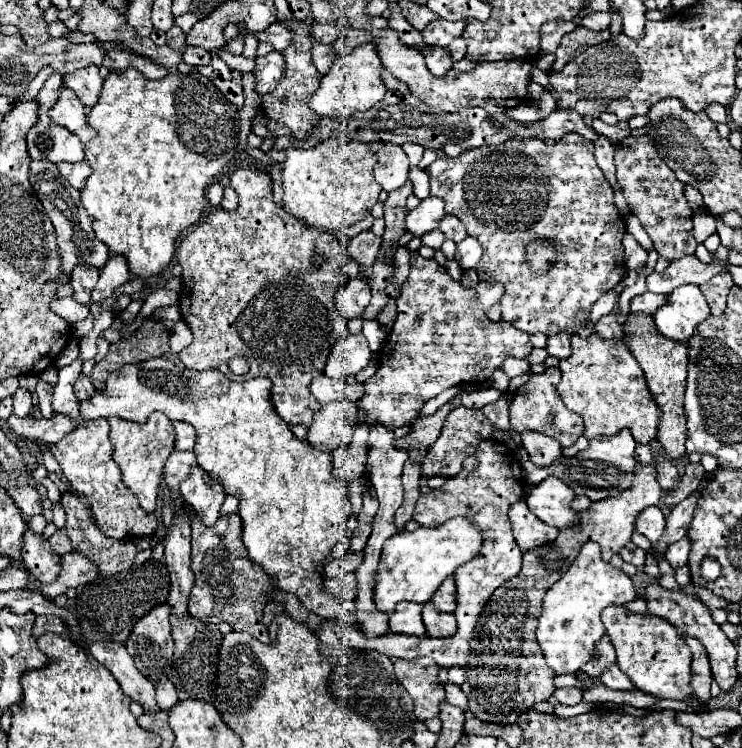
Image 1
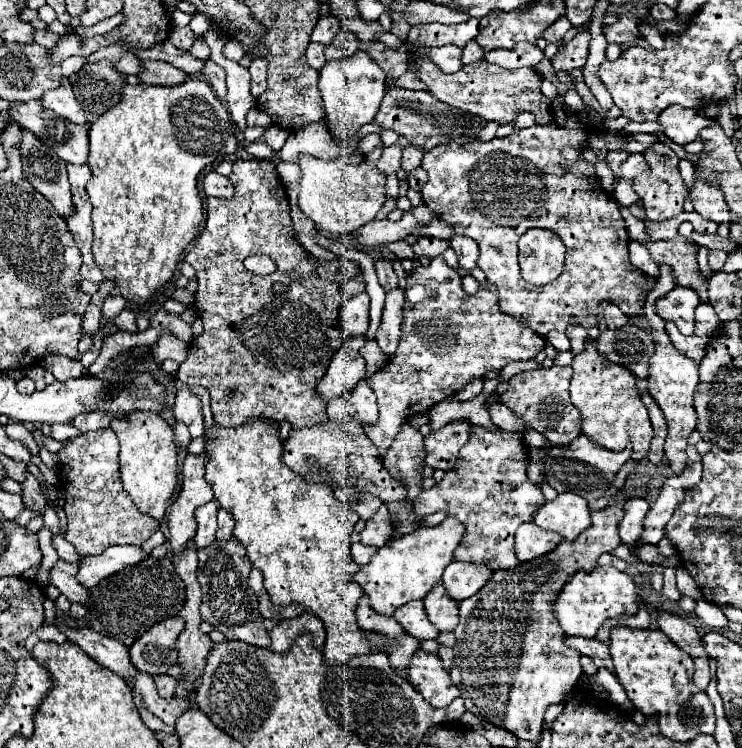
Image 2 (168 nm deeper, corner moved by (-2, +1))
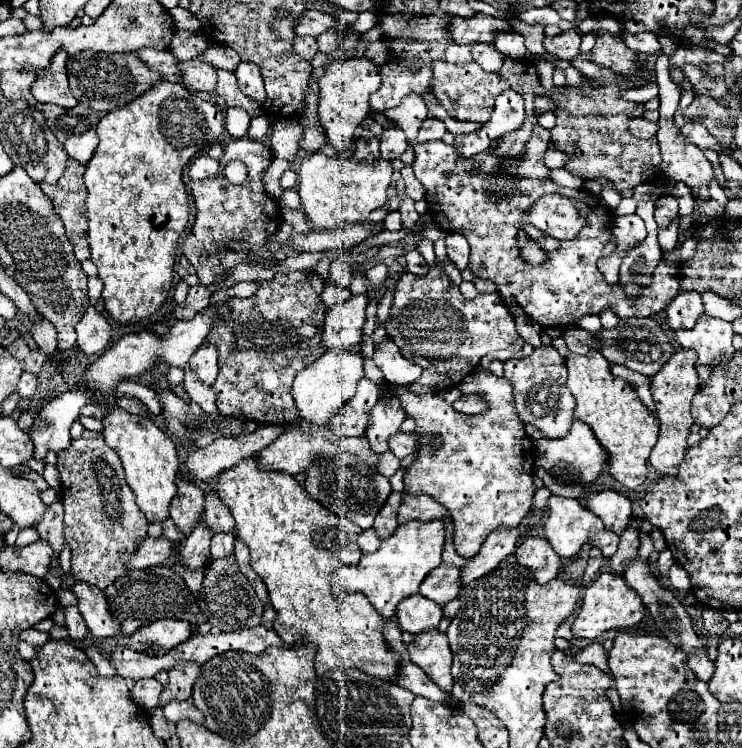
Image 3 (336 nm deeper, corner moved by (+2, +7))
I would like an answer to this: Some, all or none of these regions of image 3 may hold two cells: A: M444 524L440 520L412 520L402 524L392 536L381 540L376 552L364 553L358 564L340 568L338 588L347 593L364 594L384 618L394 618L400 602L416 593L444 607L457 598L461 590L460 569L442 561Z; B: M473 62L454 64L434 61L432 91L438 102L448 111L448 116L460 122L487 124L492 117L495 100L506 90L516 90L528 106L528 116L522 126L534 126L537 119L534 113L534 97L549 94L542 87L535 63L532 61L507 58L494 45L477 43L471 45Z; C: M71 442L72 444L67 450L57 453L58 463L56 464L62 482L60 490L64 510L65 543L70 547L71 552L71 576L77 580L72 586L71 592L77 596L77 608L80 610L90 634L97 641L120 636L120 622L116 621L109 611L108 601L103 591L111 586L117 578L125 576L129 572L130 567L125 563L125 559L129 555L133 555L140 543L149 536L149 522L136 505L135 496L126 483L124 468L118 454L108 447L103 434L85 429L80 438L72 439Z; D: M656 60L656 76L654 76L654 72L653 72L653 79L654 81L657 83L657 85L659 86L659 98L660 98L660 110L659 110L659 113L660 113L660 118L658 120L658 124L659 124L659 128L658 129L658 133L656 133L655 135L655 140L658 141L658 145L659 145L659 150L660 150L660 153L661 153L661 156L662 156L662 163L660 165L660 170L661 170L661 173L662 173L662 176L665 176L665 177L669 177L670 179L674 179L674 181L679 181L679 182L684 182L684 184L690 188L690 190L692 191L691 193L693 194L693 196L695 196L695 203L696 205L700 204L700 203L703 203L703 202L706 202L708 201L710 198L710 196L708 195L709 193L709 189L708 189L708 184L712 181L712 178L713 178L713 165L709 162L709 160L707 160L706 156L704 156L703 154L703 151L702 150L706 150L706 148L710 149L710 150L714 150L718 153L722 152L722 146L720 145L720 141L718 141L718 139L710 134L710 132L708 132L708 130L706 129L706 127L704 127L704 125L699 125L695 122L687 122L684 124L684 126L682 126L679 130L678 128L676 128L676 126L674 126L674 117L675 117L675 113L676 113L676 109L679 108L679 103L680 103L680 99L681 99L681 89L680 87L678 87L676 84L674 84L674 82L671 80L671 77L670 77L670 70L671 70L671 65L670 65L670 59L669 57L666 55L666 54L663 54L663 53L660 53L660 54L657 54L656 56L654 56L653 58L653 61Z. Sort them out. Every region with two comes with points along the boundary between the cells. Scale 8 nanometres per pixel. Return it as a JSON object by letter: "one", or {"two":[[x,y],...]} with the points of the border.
{"A":{"two":[[442,563],[436,566],[422,580],[418,586],[419,592]]},"B":{"two":[[506,57],[499,69],[492,72],[486,71],[473,61]]},"C":{"two":[[77,581],[91,583],[103,590]]},"D":{"two":[[680,129],[690,140],[701,150]]}}

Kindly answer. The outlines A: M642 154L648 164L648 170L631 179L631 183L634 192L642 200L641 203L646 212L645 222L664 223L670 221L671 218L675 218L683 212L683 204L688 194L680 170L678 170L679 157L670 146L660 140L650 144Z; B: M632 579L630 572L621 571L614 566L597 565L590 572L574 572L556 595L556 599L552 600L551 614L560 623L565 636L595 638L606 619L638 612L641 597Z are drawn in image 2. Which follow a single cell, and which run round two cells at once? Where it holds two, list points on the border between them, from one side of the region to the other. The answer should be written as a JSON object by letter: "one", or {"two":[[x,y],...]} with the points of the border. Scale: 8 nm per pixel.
{"A":"one","B":"one"}

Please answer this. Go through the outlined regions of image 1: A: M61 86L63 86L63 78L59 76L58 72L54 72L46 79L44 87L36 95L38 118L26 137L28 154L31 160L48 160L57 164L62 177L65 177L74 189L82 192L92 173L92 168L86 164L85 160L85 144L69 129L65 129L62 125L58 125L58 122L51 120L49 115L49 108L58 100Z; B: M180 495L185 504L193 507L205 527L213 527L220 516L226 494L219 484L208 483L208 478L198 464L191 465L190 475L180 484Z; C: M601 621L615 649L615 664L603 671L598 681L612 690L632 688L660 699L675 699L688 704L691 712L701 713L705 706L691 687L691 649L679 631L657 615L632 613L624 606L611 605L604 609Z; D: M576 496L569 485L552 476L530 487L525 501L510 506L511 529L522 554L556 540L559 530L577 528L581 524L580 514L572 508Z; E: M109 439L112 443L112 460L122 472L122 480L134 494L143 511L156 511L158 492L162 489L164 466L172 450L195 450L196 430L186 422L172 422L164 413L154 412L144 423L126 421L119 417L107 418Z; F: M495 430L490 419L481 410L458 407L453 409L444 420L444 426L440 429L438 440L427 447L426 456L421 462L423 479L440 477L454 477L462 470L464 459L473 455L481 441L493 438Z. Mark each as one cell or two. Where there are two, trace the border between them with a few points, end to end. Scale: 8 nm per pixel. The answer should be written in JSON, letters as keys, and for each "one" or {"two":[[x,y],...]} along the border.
{"A":{"two":[[84,160],[73,163],[65,161],[56,163]]},"B":"one","C":{"two":[[614,664],[627,676],[634,687]]},"D":{"two":[[525,501],[527,508],[535,516],[558,530]]},"E":{"two":[[173,422],[174,436],[175,449]]},"F":"one"}

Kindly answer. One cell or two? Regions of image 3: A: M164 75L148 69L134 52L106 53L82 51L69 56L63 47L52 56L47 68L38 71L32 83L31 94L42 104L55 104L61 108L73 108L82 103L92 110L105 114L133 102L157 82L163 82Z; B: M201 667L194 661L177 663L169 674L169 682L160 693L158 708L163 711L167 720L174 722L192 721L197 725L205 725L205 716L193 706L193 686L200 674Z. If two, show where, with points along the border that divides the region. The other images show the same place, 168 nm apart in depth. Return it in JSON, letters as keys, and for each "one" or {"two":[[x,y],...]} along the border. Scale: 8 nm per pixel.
{"A":{"two":[[69,56],[65,62],[68,87],[79,102]]},"B":{"two":[[190,700],[172,700],[160,708]]}}

